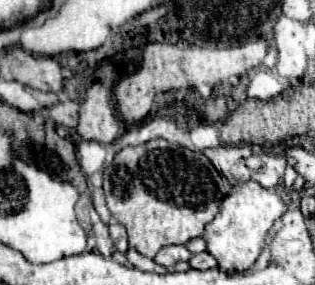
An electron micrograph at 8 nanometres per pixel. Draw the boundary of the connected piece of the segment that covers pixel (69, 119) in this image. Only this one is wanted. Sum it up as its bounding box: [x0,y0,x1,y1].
[49,102,79,128]

